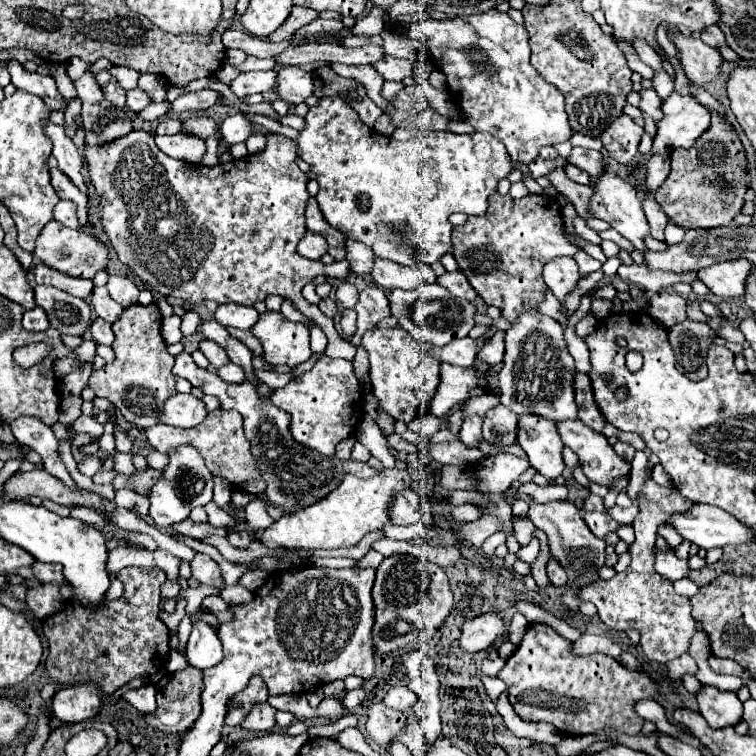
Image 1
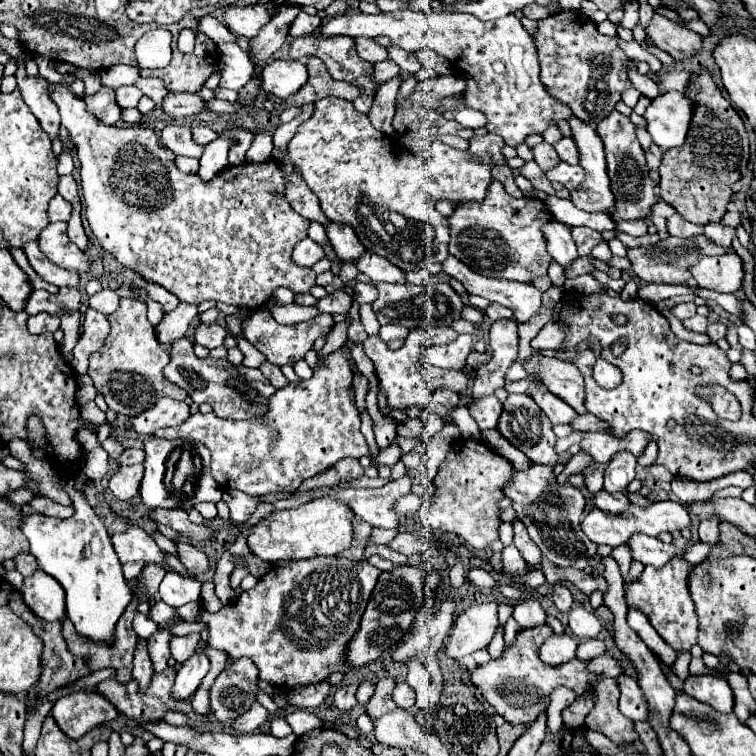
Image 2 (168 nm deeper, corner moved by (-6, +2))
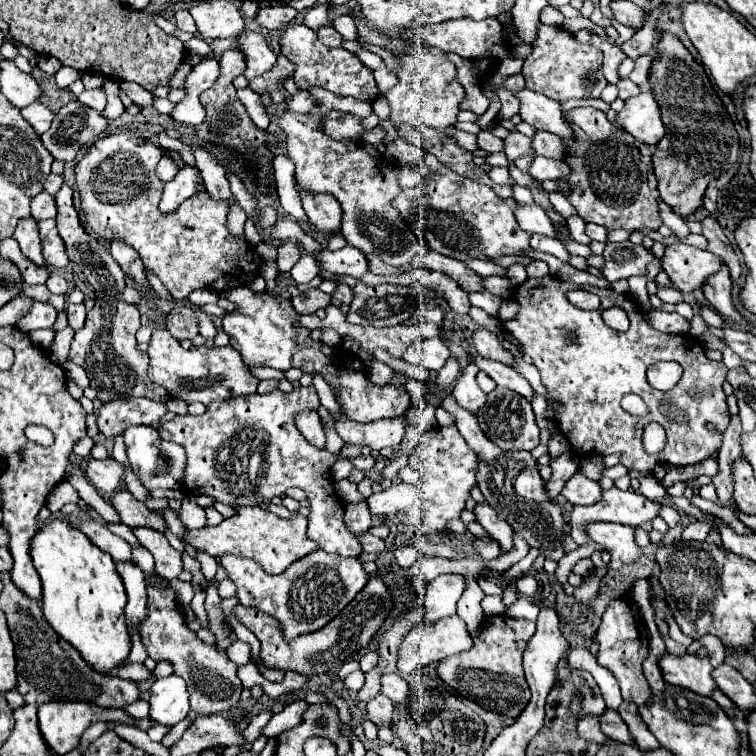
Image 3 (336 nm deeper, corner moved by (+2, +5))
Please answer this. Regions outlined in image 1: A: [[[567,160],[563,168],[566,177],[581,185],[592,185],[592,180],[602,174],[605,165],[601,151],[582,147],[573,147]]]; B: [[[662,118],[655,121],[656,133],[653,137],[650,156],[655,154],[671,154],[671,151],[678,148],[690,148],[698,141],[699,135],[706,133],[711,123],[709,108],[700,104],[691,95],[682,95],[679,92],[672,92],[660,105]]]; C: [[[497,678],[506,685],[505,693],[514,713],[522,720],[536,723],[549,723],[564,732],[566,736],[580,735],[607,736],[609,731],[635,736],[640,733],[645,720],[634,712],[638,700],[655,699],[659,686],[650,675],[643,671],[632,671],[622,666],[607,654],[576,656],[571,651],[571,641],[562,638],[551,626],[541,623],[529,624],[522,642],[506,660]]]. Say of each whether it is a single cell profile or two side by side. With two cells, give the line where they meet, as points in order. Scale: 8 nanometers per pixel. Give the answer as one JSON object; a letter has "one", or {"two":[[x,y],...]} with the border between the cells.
{"A":{"two":[[568,163],[583,169],[593,178]]},"B":"one","C":"one"}

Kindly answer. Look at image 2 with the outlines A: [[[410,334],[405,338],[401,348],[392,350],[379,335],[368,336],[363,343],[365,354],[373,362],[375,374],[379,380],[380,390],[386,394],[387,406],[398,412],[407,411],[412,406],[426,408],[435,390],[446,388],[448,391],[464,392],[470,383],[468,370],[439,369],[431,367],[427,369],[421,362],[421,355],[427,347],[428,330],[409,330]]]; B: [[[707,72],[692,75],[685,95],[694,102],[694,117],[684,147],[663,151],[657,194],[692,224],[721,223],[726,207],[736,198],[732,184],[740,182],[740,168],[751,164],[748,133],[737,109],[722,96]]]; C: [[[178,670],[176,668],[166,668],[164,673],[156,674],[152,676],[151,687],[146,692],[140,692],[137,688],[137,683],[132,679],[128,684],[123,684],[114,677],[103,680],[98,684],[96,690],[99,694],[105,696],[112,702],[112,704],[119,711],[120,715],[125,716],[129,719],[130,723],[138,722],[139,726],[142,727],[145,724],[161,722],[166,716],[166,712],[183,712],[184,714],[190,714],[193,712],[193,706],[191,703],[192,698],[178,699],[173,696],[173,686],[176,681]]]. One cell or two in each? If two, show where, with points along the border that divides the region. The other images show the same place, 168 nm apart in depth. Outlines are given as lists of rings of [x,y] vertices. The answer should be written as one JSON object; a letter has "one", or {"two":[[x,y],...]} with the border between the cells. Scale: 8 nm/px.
{"A":"one","B":"one","C":"one"}

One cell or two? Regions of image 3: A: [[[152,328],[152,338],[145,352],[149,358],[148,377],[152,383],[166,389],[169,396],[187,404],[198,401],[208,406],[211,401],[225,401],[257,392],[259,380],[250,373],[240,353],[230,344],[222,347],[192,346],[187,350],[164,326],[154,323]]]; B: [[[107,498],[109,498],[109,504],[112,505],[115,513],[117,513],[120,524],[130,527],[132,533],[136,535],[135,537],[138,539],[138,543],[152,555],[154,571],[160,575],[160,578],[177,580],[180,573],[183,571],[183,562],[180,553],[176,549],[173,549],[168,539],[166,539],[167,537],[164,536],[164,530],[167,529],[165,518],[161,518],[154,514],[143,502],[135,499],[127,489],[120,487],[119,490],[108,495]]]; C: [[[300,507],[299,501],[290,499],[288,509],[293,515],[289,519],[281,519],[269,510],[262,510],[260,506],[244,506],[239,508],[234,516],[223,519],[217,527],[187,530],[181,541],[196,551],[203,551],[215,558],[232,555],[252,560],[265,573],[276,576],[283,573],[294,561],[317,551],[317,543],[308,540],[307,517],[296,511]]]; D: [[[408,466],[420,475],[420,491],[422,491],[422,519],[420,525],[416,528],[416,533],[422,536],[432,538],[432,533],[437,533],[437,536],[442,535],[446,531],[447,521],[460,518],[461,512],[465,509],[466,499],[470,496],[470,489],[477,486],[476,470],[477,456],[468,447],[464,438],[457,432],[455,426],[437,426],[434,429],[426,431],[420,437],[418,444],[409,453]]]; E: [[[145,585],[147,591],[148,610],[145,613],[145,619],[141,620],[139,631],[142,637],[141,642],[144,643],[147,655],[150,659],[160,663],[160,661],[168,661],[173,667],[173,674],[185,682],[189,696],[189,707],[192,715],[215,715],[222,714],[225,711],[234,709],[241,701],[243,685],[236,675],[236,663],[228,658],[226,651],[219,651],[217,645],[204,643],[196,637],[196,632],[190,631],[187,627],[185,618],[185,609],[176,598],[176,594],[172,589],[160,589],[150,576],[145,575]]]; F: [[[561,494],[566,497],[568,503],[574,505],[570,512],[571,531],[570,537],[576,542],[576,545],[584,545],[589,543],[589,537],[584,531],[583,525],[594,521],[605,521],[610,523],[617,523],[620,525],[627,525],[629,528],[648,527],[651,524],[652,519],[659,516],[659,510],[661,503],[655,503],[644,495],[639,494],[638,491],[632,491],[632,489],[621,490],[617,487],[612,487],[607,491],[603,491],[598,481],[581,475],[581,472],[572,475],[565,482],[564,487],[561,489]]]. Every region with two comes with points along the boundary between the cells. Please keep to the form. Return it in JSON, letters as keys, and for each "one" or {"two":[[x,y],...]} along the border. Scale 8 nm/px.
{"A":"one","B":{"two":[[131,529],[136,526],[147,526],[163,532]]},"C":"one","D":"one","E":"one","F":{"two":[[603,491],[597,501],[591,504],[574,506]]}}

